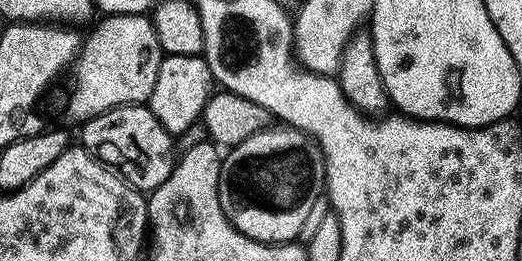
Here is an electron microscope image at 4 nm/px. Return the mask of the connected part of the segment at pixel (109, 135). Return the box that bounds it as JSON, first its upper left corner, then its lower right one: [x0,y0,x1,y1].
[79,103,175,193]

